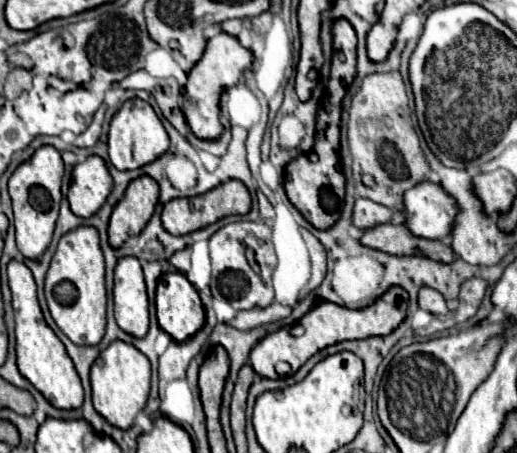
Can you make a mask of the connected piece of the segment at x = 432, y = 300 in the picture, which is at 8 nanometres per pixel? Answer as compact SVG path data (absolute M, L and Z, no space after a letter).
M421 287L419 289L419 307L433 313L433 315L445 315L449 311L441 293L437 293L431 287Z

